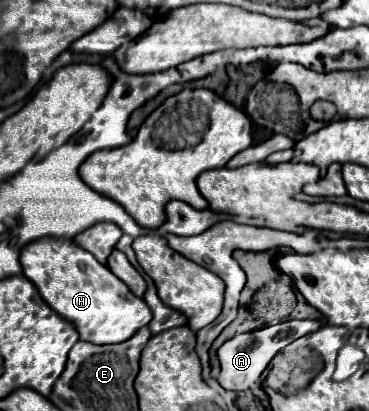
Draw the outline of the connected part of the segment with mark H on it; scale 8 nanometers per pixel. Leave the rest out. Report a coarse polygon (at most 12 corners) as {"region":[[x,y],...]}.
{"region":[[73,239],[21,249],[23,275],[83,341],[123,343],[149,305]]}

